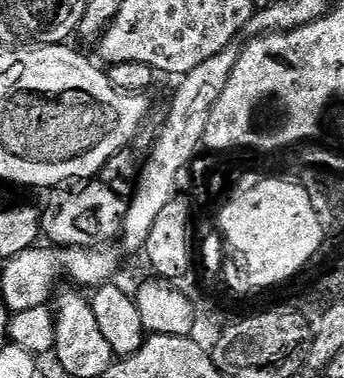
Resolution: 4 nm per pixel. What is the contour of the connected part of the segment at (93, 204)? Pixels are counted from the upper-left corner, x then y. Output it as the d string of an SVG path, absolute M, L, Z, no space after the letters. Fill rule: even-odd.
M98 179L74 183L69 187L54 187L45 194L40 204L42 237L54 247L106 247L117 242L122 231L122 218L127 202L118 197ZM47 196L47 197L46 197Z

